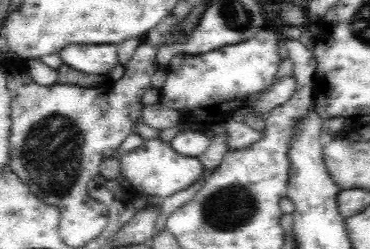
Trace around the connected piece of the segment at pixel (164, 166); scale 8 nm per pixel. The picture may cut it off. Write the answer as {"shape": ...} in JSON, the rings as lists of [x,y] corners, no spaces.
{"shape":[[[159,138],[144,139],[142,145],[119,158],[120,179],[127,180],[131,188],[151,196],[167,198],[175,192],[195,186],[201,178],[204,179],[204,165],[197,157],[177,154],[169,142]]]}

